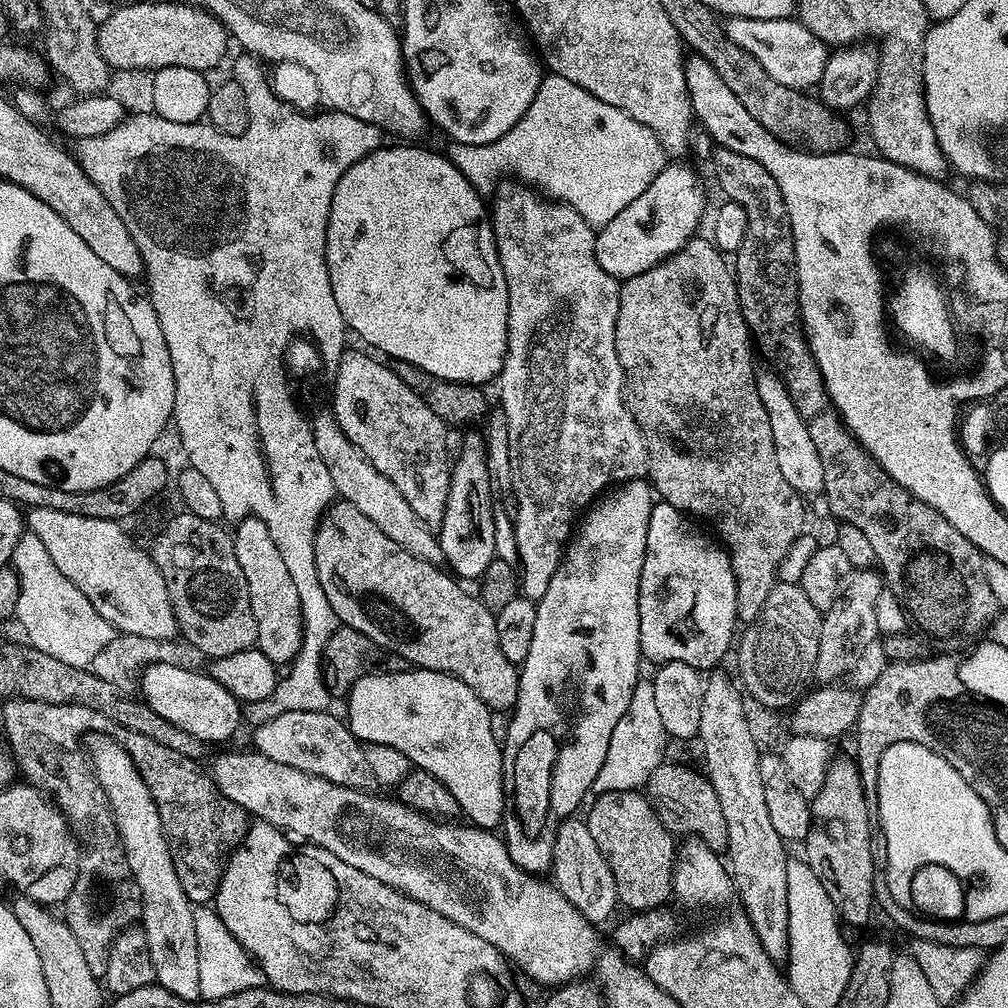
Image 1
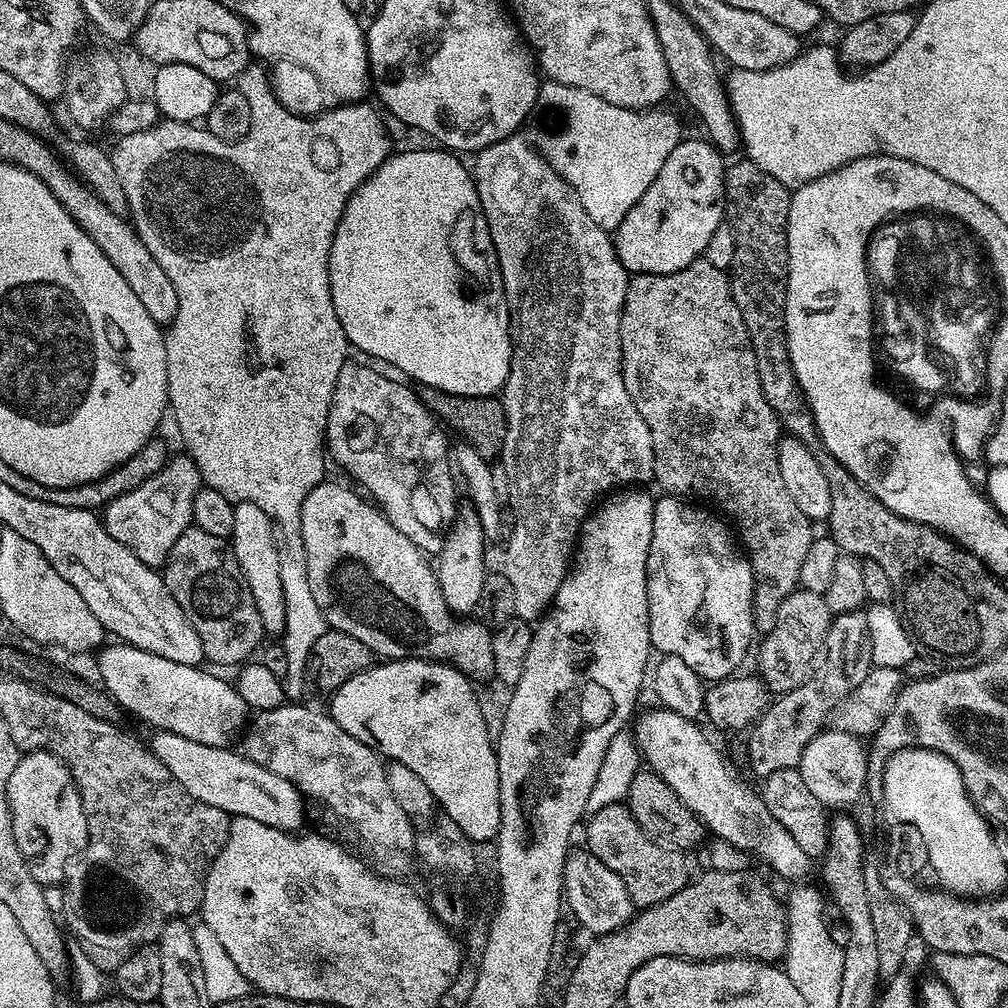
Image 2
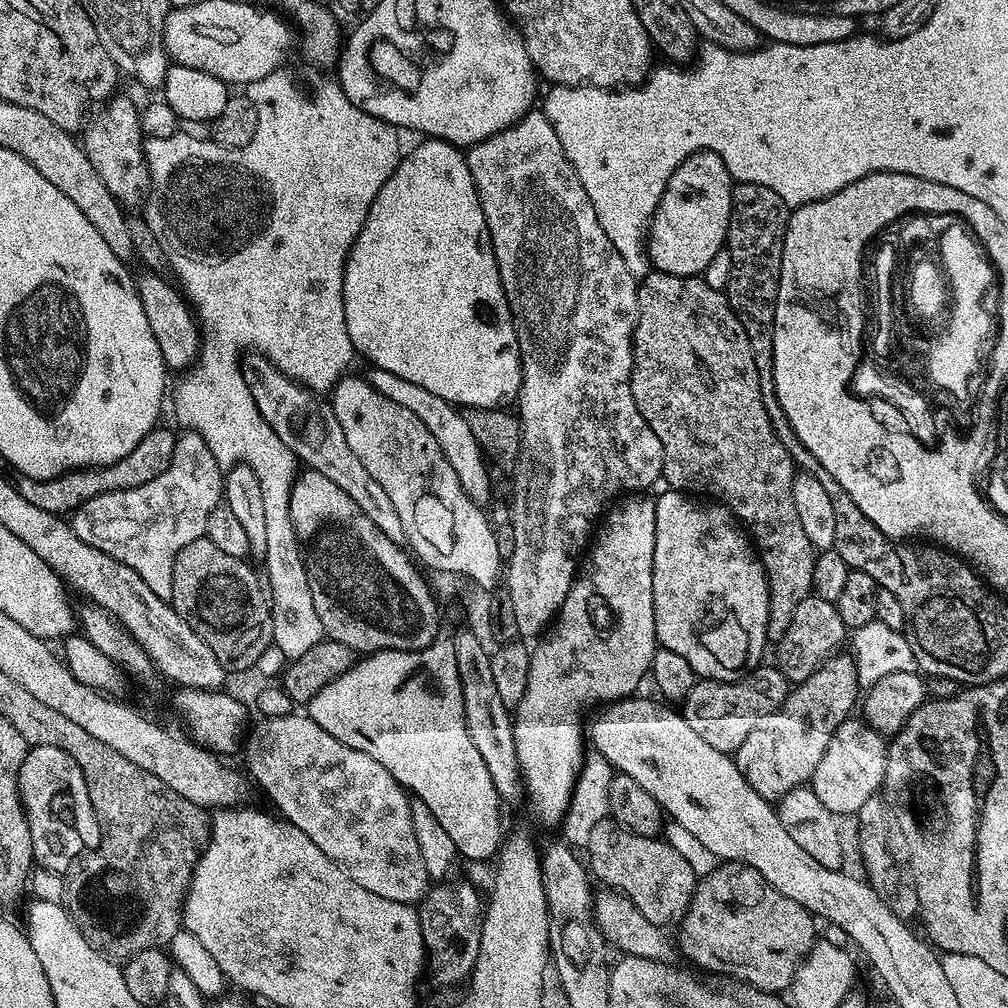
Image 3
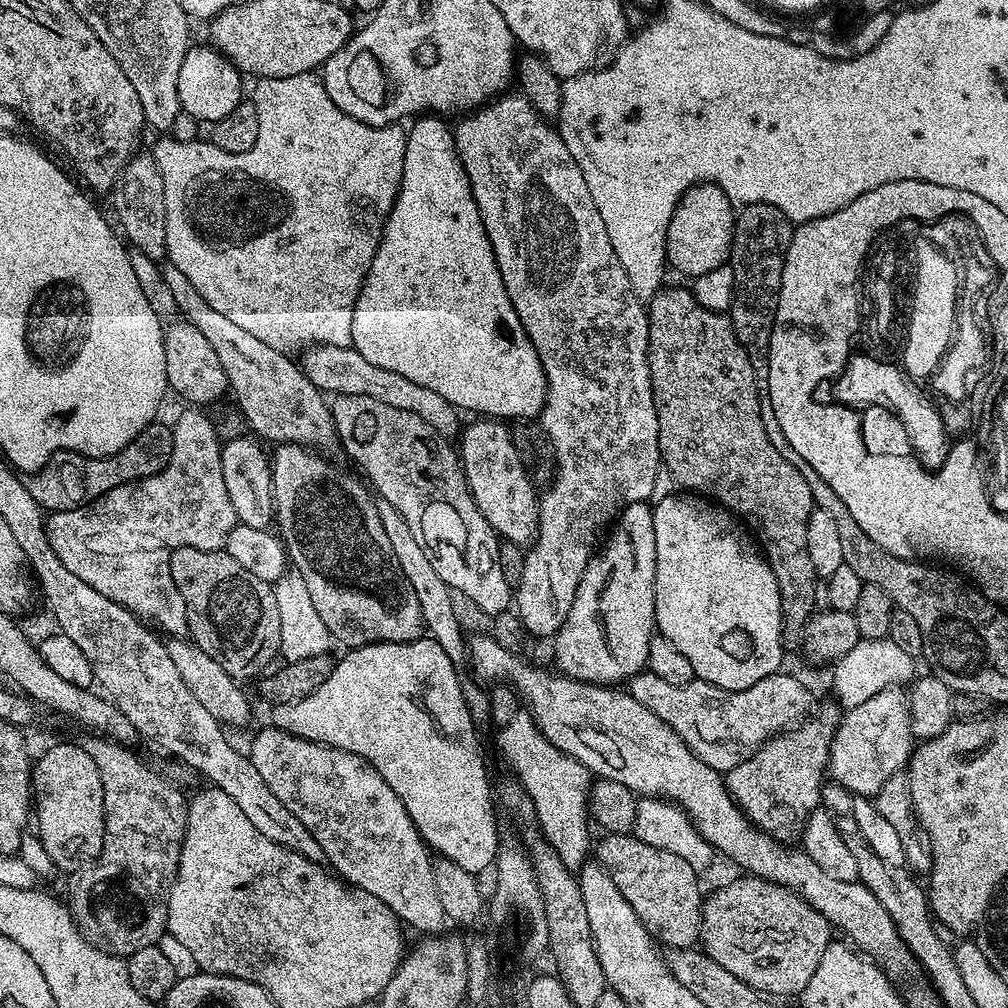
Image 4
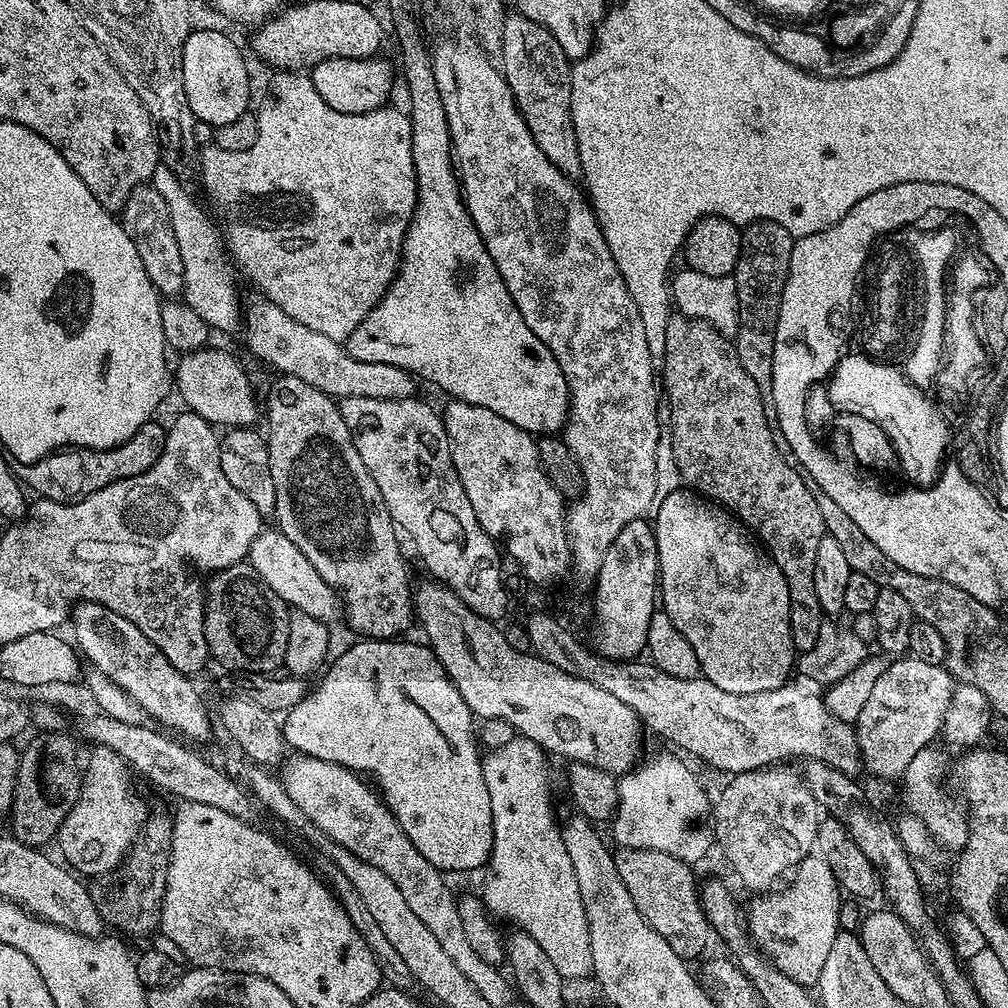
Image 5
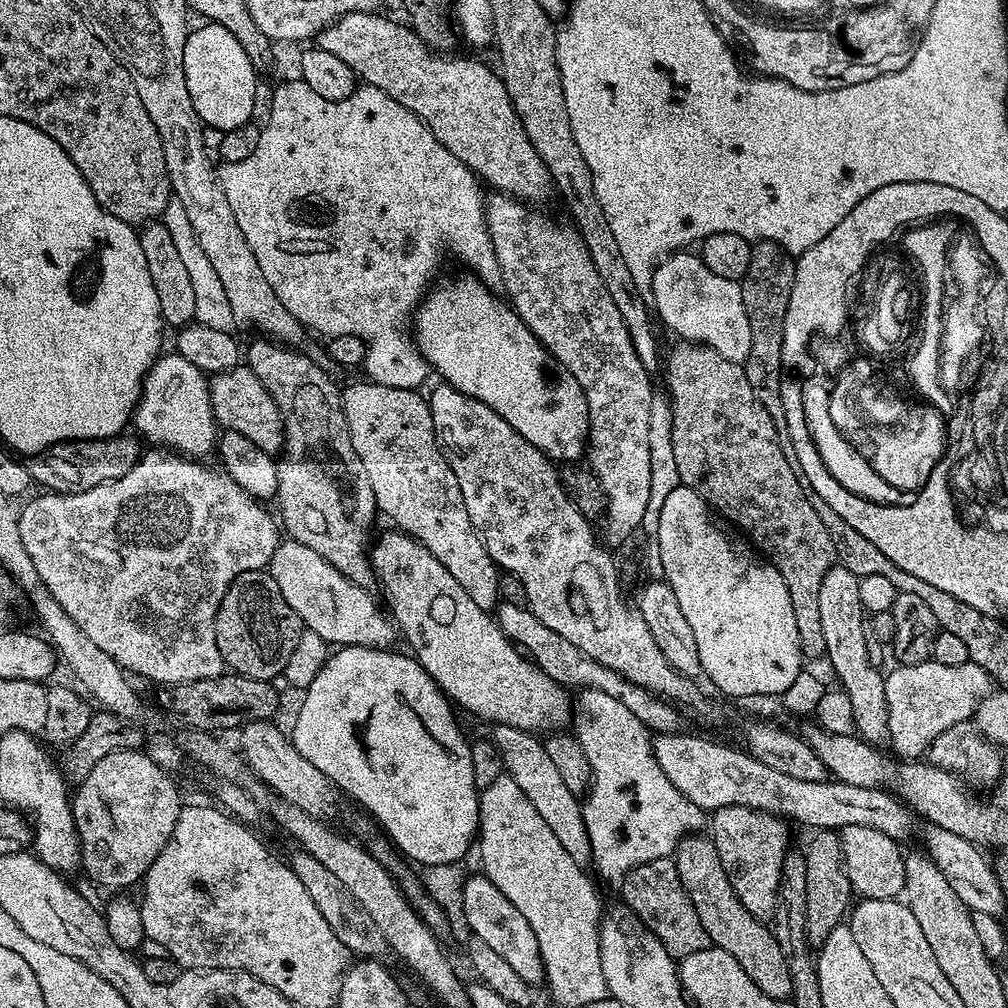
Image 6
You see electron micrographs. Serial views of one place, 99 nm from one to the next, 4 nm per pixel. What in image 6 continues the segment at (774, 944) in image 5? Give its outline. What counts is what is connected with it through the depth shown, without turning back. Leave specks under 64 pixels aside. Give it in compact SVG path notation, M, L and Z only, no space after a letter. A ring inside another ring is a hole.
M820 830L806 847L806 918L808 919L807 939L809 945L819 946L824 939L845 919L854 900L852 883L844 869L842 840L835 831ZM852 900L852 901L851 901ZM849 903L849 904L848 904ZM845 911L845 912L844 912Z

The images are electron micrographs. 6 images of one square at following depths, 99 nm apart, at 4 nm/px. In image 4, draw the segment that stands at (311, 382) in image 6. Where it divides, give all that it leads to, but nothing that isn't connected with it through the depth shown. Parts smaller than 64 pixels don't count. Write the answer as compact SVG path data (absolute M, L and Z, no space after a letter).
M276 444L271 453L272 461L272 497L276 503L274 513L274 524L278 531L279 539L282 541L287 559L294 567L295 575L302 578L306 590L310 590L310 602L314 602L314 610L322 617L322 622L326 622L326 630L332 636L337 645L345 644L345 649L361 648L367 644L385 644L386 642L398 642L399 644L409 644L411 640L419 640L425 635L426 629L424 619L422 618L422 606L418 606L418 597L415 596L414 590L410 590L410 582L402 574L394 554L390 550L390 542L386 538L386 530L378 523L376 514L376 500L370 495L363 479L355 480L348 472L343 472L340 468L335 468L328 460L323 460L323 455L315 451L303 448L300 444Z

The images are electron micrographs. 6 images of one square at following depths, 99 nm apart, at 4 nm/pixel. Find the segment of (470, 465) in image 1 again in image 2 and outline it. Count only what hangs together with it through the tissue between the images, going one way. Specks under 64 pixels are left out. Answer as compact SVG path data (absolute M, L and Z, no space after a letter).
M470 504L461 505L445 535L444 547L440 549L435 563L436 577L446 604L458 616L469 615L470 607L480 606L484 595L484 582L488 575L486 568L486 546L488 539L483 534L482 524L476 509Z

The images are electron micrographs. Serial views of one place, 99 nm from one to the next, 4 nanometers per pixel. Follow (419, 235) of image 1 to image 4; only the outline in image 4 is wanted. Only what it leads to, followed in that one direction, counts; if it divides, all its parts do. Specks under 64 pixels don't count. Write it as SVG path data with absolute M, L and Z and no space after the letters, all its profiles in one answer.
M424 114L424 115L421 115L421 116L420 116L420 117L419 117L419 118L416 118L416 119L413 119L413 120L412 120L412 121L411 121L411 124L412 124L412 123L413 123L413 124L412 124L412 129L411 129L411 128L410 128L410 127L409 127L409 128L408 128L408 129L407 129L407 132L406 132L406 154L405 154L405 155L404 155L404 165L403 165L403 166L402 166L402 182L401 182L401 183L400 183L400 193L398 193L398 195L396 195L396 201L395 201L395 202L394 202L394 206L393 206L393 207L392 207L392 209L391 209L391 210L390 210L390 214L389 214L389 215L388 215L388 220L387 220L387 222L386 222L386 223L385 223L385 224L384 224L384 233L383 233L383 234L382 234L382 238L381 238L381 239L380 239L380 245L379 245L379 246L378 246L378 247L376 247L376 253L375 253L375 254L374 254L374 262L373 262L373 263L372 263L372 264L371 264L371 266L370 266L370 267L368 267L368 273L367 273L367 274L366 274L366 278L365 278L365 279L364 279L364 285L363 285L363 286L362 286L362 287L361 287L361 288L360 288L360 293L359 293L359 294L358 294L358 298L357 298L357 299L356 299L356 305L354 305L354 306L353 306L353 307L352 307L352 342L351 342L351 347L353 347L353 348L355 348L355 350L356 350L356 352L357 352L357 353L358 353L358 354L362 354L362 358L366 358L366 362L370 362L370 363L372 363L372 365L373 365L373 366L382 366L382 370L395 370L395 372L397 372L397 373L398 373L398 374L403 374L403 376L405 376L405 377L406 377L406 378L410 378L410 382L418 382L418 386L430 386L430 390L434 390L434 394L442 394L442 398L446 398L446 402L450 402L450 403L451 403L451 404L453 404L453 406L454 406L454 407L455 407L455 408L456 408L456 409L458 409L458 410L463 410L463 411L464 411L464 412L465 412L465 413L467 413L467 412L466 412L466 411L468 411L468 412L476 412L476 413L472 413L472 414L479 414L479 415L480 415L480 416L481 416L481 417L484 417L484 418L495 418L495 419L497 419L497 420L499 420L499 421L501 421L501 422L532 422L532 421L535 421L535 420L536 420L536 419L537 419L537 417L539 417L539 415L540 415L540 411L541 411L541 410L542 410L542 409L543 409L543 408L544 408L544 403L545 403L545 402L546 402L546 390L547 390L547 389L548 389L548 383L547 383L547 382L546 382L546 374L545 374L545 373L544 373L544 371L543 371L543 370L542 370L542 362L541 362L541 361L540 361L540 359L539 359L539 358L538 358L538 350L534 350L534 342L530 342L530 338L529 338L529 337L528 337L528 335L527 335L527 334L526 334L526 330L525 330L525 329L524 329L524 327L523 327L523 326L522 326L522 322L521 322L521 321L520 321L520 319L519 319L519 318L518 318L518 314L517 314L517 313L516 313L516 311L515 311L515 310L514 310L514 306L513 306L513 305L512 305L512 303L511 303L511 302L510 302L510 294L506 294L506 286L505 286L505 285L504 285L504 283L503 283L503 282L502 282L502 274L501 274L501 273L500 273L500 271L499 271L499 270L498 270L498 262L497 262L497 261L496 261L496 259L495 259L495 258L494 258L494 250L493 250L493 249L492 249L492 247L491 247L491 246L490 246L490 238L489 238L489 237L488 237L488 235L487 235L487 234L486 234L486 226L482 226L482 214L478 214L478 202L474 202L474 194L473 194L473 193L472 193L472 191L471 191L471 190L470 190L470 178L466 178L466 170L465 170L465 169L464 169L464 167L463 167L463 166L462 166L462 162L461 162L461 161L460 161L460 155L459 155L459 154L458 154L458 150L457 150L457 149L456 149L456 138L455 138L455 135L454 135L454 132L453 132L453 129L452 129L452 128L451 128L451 127L450 127L450 124L449 124L449 128L448 128L448 124L447 124L447 122L446 122L446 121L444 121L444 120L447 120L447 119L444 119L444 118L441 118L441 117L440 117L440 116L439 116L439 115L436 115L436 114Z

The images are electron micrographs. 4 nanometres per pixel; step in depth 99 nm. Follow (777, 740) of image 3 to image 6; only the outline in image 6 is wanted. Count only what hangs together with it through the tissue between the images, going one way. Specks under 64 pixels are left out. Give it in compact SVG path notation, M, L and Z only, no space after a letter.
M737 804L717 808L710 816L710 835L718 850L718 858L722 858L726 878L730 878L730 886L734 886L734 894L738 894L738 902L742 902L742 906L746 906L746 910L750 910L750 914L761 918L771 917L776 905L782 862L785 854L790 851L787 826L789 827L779 815L771 812L759 812L757 808L747 808Z

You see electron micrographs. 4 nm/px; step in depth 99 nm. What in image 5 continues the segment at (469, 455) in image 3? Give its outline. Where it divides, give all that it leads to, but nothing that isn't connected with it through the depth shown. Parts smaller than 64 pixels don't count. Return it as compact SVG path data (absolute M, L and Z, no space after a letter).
M252 294L242 308L242 333L248 348L264 363L277 368L277 373L294 378L302 378L302 382L310 382L318 390L337 401L346 398L386 398L401 400L415 397L418 381L406 370L398 366L390 366L386 362L358 362L358 358L350 358L341 341L326 338L326 334L318 334L318 330L310 330L310 326L302 326L302 322L294 322L286 310L282 310L274 302L270 302L262 294Z

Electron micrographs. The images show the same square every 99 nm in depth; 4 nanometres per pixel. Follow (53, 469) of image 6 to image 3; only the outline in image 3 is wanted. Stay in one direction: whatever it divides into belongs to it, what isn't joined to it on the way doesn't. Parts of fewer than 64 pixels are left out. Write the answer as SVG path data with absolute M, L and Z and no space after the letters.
M157 426L149 430L146 438L126 454L126 458L118 458L118 462L98 466L97 468L70 468L61 476L55 476L49 480L35 480L26 474L16 472L14 483L16 489L26 498L26 502L34 502L40 510L55 512L57 514L71 514L82 507L90 498L98 498L102 494L130 490L134 486L146 486L146 482L154 482L166 466L174 458L174 446L176 445L177 433L168 428Z

